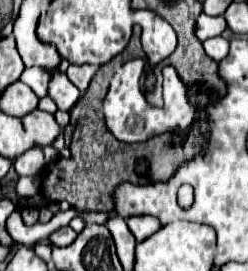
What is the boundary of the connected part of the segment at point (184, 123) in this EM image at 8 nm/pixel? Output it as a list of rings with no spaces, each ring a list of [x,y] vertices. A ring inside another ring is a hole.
[[[132,59],[114,71],[108,93],[104,97],[106,129],[118,141],[124,143],[144,142],[160,133],[182,133],[182,131],[190,129],[192,121],[196,121],[196,109],[200,109],[200,107],[188,101],[188,89],[180,81],[176,69],[164,67],[164,105],[162,107],[152,107],[146,103],[142,79],[144,79],[144,61],[142,59]]]

